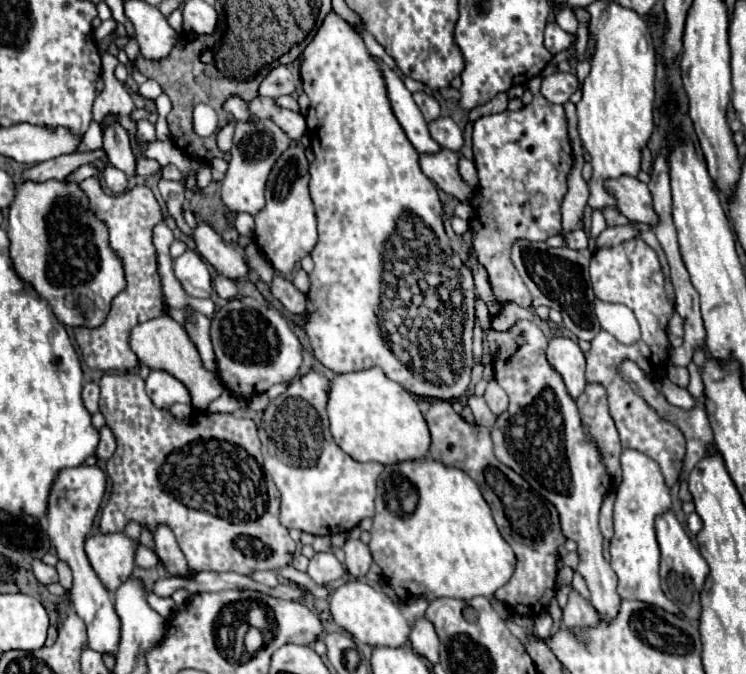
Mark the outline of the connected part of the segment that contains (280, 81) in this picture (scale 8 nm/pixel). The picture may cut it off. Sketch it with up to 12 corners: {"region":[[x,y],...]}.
{"region":[[277,66],[259,86],[259,96],[277,98],[295,90],[293,76]]}

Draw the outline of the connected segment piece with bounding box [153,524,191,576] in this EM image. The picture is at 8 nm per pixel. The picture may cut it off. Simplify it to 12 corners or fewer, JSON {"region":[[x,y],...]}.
{"region":[[167,524],[155,528],[155,546],[167,572],[189,576],[187,560]]}

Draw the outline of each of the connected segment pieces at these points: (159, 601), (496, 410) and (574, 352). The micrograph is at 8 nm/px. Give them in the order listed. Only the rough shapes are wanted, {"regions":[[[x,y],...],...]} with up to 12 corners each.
{"regions":[[[147,594],[149,606],[163,618],[171,618],[175,602]],[[495,380],[483,398],[495,416],[507,410],[507,394]],[[555,336],[547,362],[573,400],[585,390],[585,356],[577,342]]]}

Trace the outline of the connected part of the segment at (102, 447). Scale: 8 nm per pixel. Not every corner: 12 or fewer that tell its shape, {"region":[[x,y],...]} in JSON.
{"region":[[107,426],[99,434],[95,454],[101,460],[109,460],[115,452],[115,438]]}

